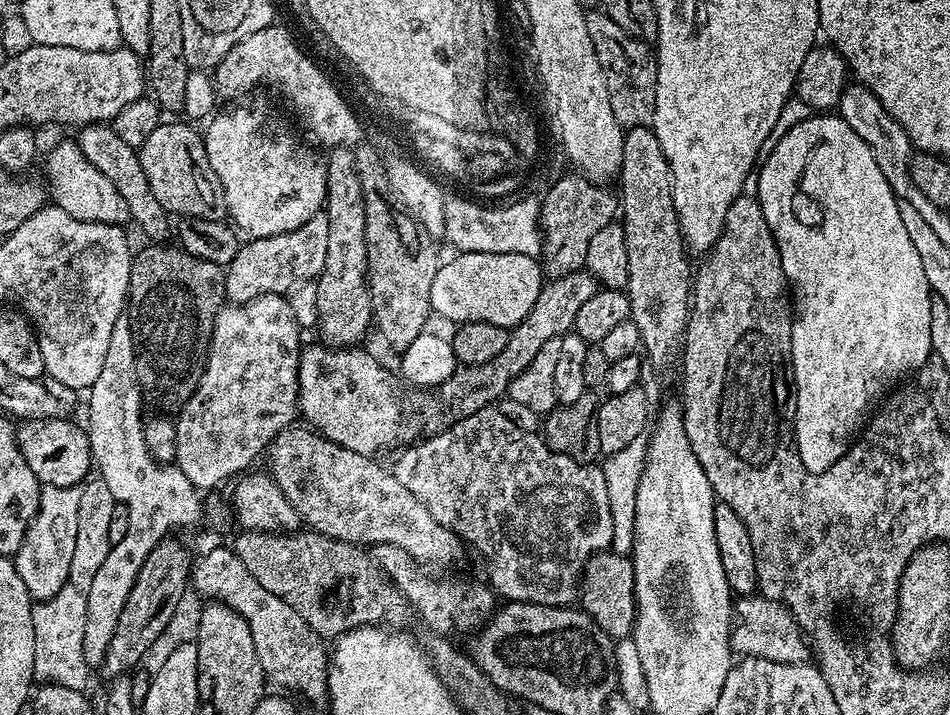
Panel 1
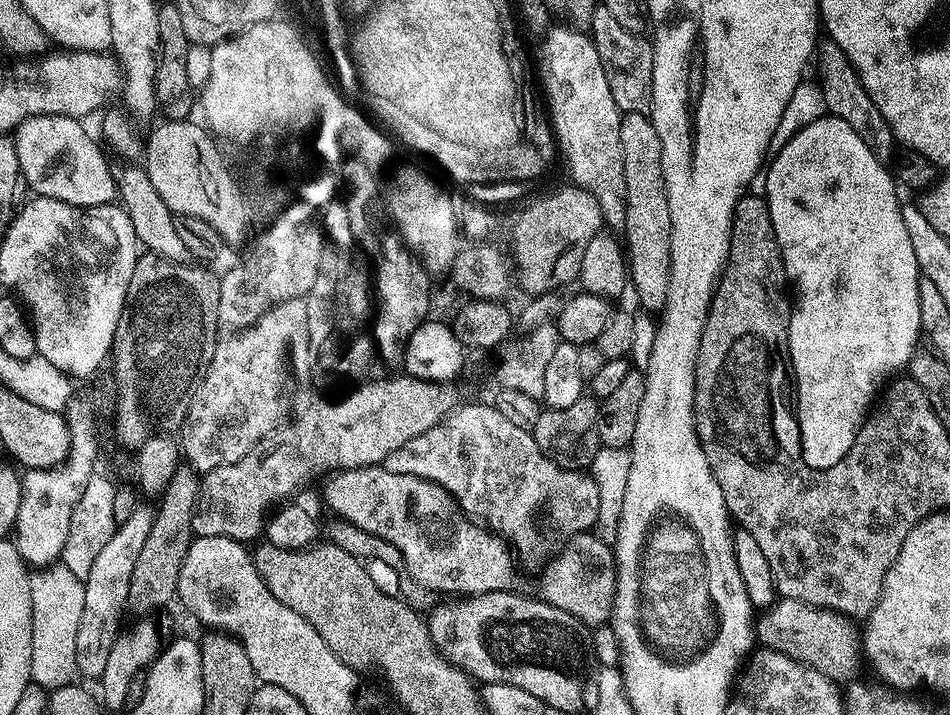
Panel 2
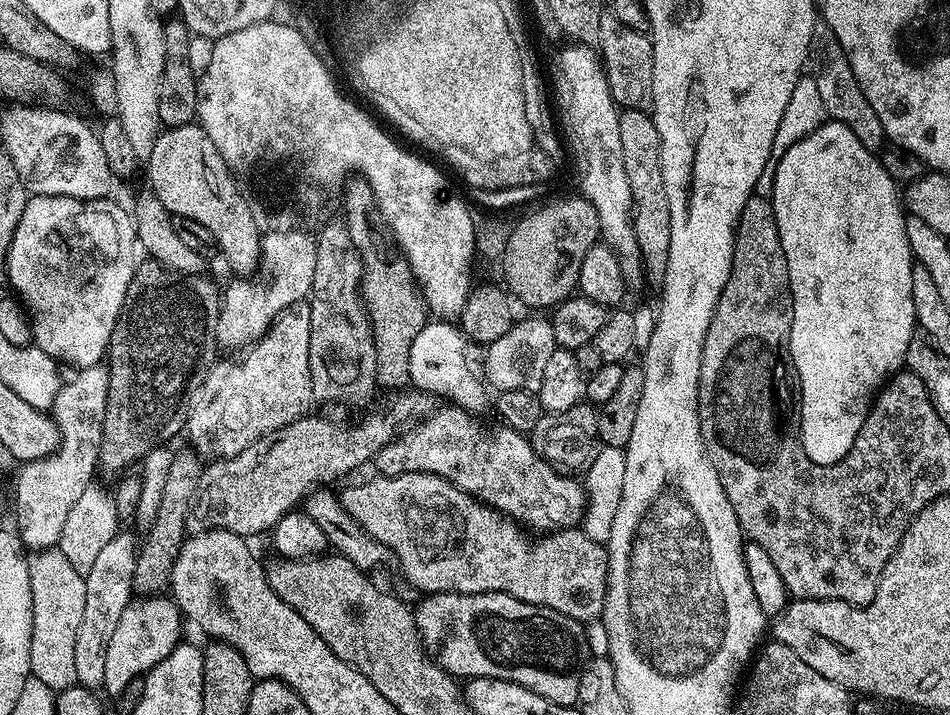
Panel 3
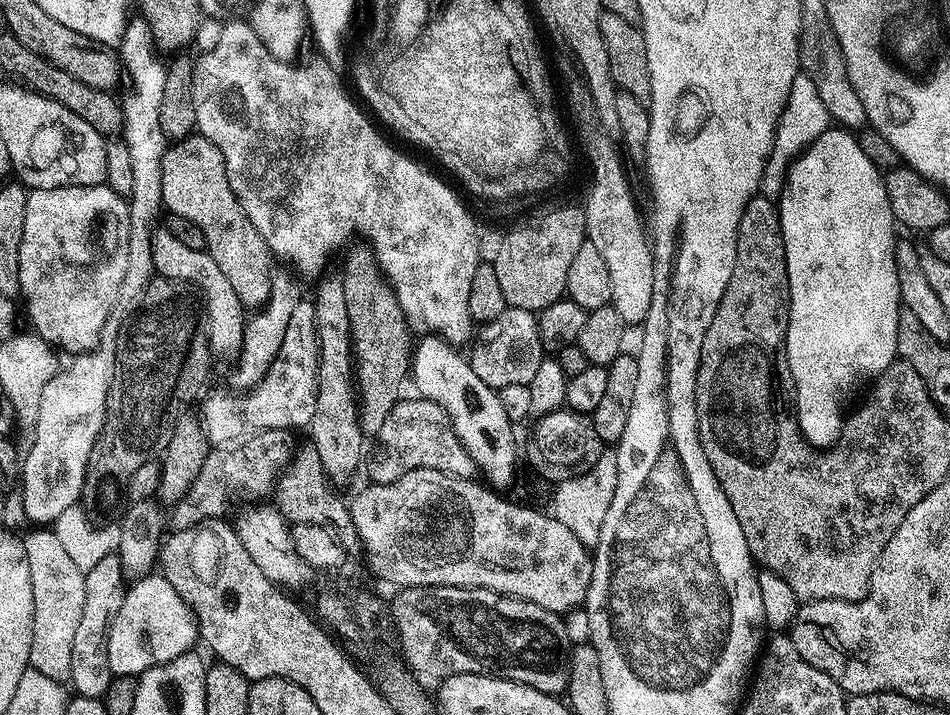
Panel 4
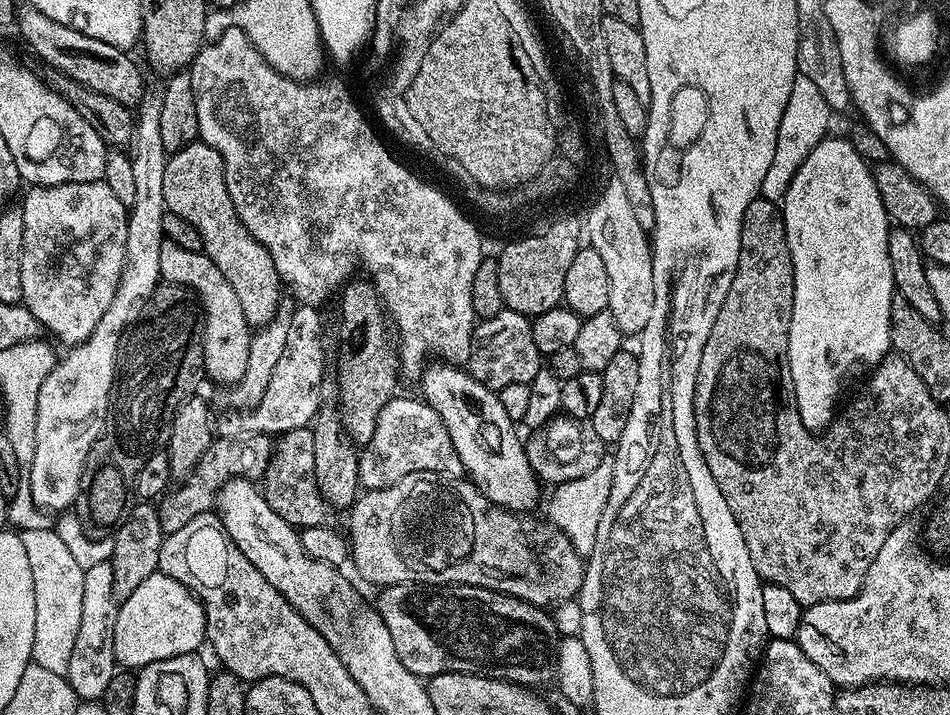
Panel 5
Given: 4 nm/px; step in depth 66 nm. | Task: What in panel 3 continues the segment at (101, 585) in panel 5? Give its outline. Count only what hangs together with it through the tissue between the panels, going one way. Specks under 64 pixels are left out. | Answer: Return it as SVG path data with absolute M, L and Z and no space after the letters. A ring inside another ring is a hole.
M121 531L108 542L95 559L86 582L86 610L82 610L82 626L78 626L78 638L74 641L74 666L78 673L77 685L81 688L99 689L106 678L106 649L118 627L122 610L133 599L132 575L136 565L138 540L130 533Z

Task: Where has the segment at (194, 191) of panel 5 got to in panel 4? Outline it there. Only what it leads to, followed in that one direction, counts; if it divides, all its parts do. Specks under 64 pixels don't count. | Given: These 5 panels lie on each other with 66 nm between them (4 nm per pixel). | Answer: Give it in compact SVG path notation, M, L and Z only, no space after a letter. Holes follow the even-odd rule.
M199 134L169 143L162 154L162 198L171 215L187 218L206 234L206 251L218 262L218 270L230 281L240 301L245 306L263 305L270 294L274 257L262 234L254 230L254 222L246 218L234 190L230 190L226 162L218 146Z

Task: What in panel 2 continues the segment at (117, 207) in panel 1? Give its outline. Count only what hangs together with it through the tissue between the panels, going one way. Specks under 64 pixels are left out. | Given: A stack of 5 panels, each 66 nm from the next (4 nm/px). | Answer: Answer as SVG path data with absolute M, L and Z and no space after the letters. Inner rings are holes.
M32 116L29 120L23 120L14 130L18 160L22 162L22 174L35 195L58 198L58 202L66 202L75 208L111 205L118 196L112 168L100 150L101 145L96 145L91 134L80 124L83 123L79 119L68 116Z

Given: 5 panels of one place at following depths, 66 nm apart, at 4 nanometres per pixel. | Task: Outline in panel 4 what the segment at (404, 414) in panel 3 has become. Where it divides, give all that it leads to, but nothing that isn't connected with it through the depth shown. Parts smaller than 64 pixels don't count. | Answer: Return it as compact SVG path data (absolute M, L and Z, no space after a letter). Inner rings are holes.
M266 428L259 434L249 435L246 442L225 447L223 450L209 451L206 462L202 462L202 470L198 470L198 478L194 478L194 486L190 486L188 493L171 511L171 527L173 524L177 533L184 534L199 528L201 524L227 517L224 515L227 514L228 507L239 500L271 497L278 481L293 463L292 436L293 433L286 428Z

